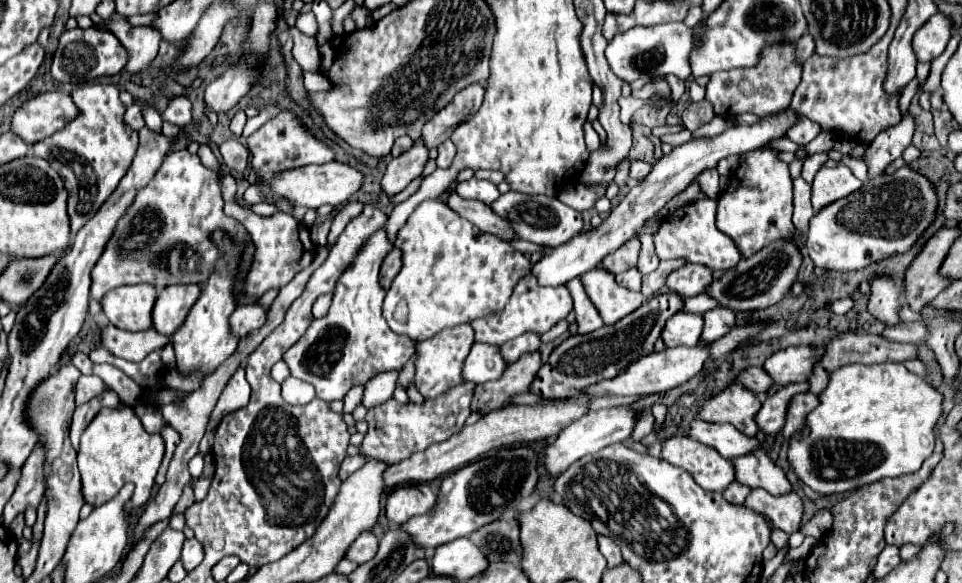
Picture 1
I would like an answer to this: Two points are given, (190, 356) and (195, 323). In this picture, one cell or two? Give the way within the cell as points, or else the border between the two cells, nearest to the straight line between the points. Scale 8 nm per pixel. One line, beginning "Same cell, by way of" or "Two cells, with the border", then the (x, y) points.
Same cell, by way of (192, 342)

